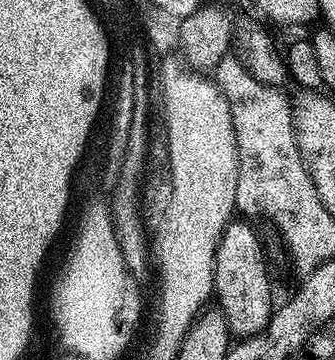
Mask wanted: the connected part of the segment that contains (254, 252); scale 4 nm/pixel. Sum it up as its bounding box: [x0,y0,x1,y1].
[214,220,272,336]

